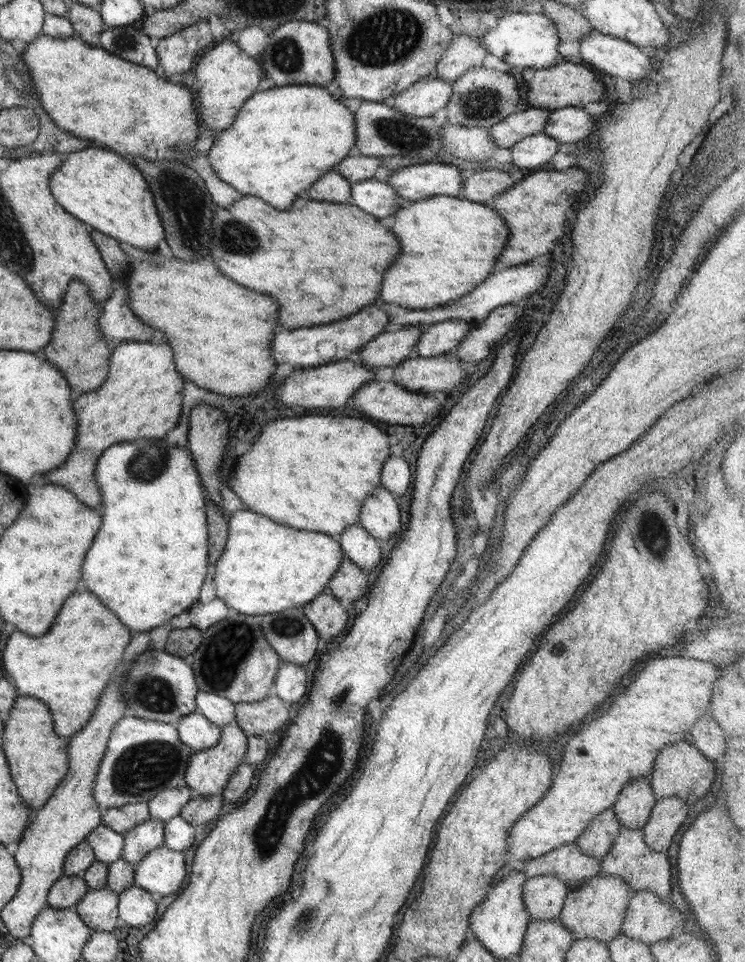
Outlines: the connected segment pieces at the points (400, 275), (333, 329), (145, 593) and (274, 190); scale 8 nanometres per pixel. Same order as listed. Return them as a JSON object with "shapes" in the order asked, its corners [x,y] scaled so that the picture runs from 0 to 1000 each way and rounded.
{"shapes":[[[[579,204],[544,213],[529,222],[526,241],[537,249],[540,260],[532,272],[515,283],[510,312],[564,322],[616,312],[617,308],[628,306],[636,297],[650,293],[658,287],[660,277],[663,281],[670,280],[670,270],[666,268],[671,268],[685,243],[682,233],[663,217],[616,204]]],[[[486,320],[483,324],[448,335],[448,337],[432,337],[432,339],[416,339],[416,341],[400,341],[400,343],[387,343],[376,345],[365,351],[365,372],[373,378],[397,378],[405,383],[413,380],[432,380],[440,376],[462,375],[472,372],[494,354],[515,346],[521,340],[521,328],[510,324],[507,320]]],[[[191,455],[188,457],[177,457],[177,459],[161,459],[161,462],[150,462],[148,466],[134,473],[132,481],[129,481],[129,501],[134,511],[137,511],[137,522],[132,532],[137,530],[137,549],[126,559],[123,570],[115,574],[113,586],[110,586],[110,603],[115,605],[115,611],[121,615],[126,615],[132,620],[132,624],[148,632],[166,651],[174,651],[177,657],[199,657],[205,653],[212,653],[217,649],[223,649],[228,642],[244,638],[247,634],[266,626],[271,607],[279,599],[279,538],[277,534],[277,511],[274,510],[267,491],[264,490],[263,482],[258,478],[258,474],[251,472],[250,468],[243,464],[228,464],[221,455]]],[[[379,89],[344,96],[333,102],[328,112],[322,112],[314,129],[290,143],[277,164],[298,189],[325,202],[352,206],[373,218],[387,218],[403,200],[416,195],[413,191],[443,179],[443,175],[464,164],[477,151],[475,121],[456,106],[427,89]]]]}

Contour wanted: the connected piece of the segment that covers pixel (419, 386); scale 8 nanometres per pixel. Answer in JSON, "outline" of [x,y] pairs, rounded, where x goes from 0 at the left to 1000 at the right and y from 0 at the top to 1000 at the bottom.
{"outline":[[[609,367],[580,372],[556,371],[529,381],[526,395],[549,406],[560,409],[599,407],[628,393]]]}

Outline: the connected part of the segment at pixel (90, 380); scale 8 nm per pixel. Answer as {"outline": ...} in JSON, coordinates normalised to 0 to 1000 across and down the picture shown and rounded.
{"outline":[[[97,291],[91,295],[83,318],[74,326],[70,353],[59,362],[59,370],[64,372],[64,376],[81,383],[97,405],[107,407],[126,407],[137,401],[145,391],[148,369],[150,369],[150,360],[133,343],[137,315],[126,313],[119,302],[118,297],[109,292]]]}

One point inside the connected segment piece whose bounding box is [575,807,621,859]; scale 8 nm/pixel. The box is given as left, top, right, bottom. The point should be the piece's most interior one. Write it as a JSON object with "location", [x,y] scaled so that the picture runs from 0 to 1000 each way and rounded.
{"location":[800,873]}

